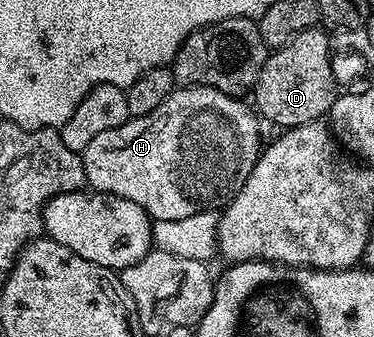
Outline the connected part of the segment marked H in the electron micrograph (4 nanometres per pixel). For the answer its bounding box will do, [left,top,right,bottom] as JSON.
[80,85,263,221]

